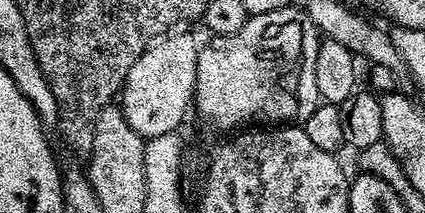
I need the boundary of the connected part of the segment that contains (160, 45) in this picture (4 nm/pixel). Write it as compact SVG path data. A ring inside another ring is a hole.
M172 34L154 42L131 66L119 95L124 118L146 140L175 132L194 105L199 42L189 34Z

